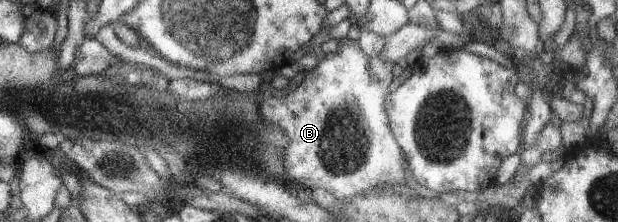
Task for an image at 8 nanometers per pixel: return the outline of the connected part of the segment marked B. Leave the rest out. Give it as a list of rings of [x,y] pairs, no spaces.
[[[345,35],[345,37],[338,39],[335,51],[323,55],[316,67],[307,70],[304,73],[301,83],[299,83],[299,86],[296,87],[294,91],[291,91],[286,95],[283,94],[283,96],[271,95],[271,97],[267,97],[260,103],[259,112],[264,122],[280,127],[285,132],[285,135],[288,136],[288,145],[284,147],[284,155],[285,179],[287,179],[287,182],[289,182],[290,185],[295,186],[301,191],[310,192],[315,189],[325,190],[327,193],[331,193],[336,200],[340,201],[352,198],[355,193],[359,194],[368,189],[375,188],[376,186],[381,187],[383,184],[389,184],[390,186],[405,184],[403,164],[407,162],[407,159],[405,159],[402,151],[398,148],[398,145],[392,136],[384,106],[387,87],[389,87],[389,83],[391,83],[394,78],[391,74],[393,67],[395,67],[395,62],[386,62],[377,56],[371,57],[365,55],[358,46],[358,43],[355,40],[350,40],[347,35]]]

